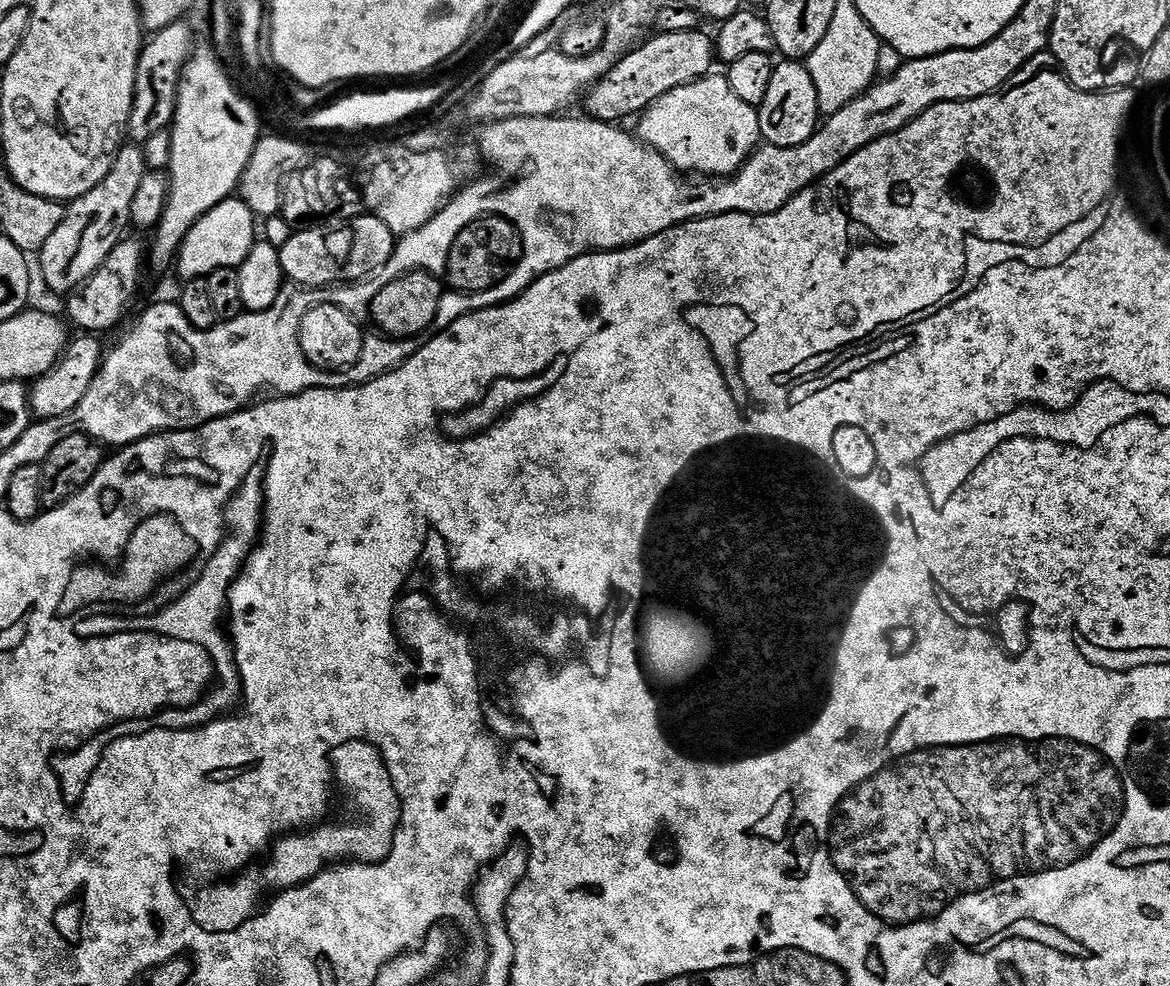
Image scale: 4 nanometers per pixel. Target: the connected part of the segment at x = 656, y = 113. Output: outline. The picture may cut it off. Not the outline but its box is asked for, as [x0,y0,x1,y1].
[635,74,762,176]

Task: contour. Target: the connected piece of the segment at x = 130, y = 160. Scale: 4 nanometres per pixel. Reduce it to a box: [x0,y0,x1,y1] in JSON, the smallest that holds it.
[38,142,149,293]

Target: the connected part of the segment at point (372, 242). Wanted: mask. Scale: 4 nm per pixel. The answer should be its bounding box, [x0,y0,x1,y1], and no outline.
[280,214,394,289]

